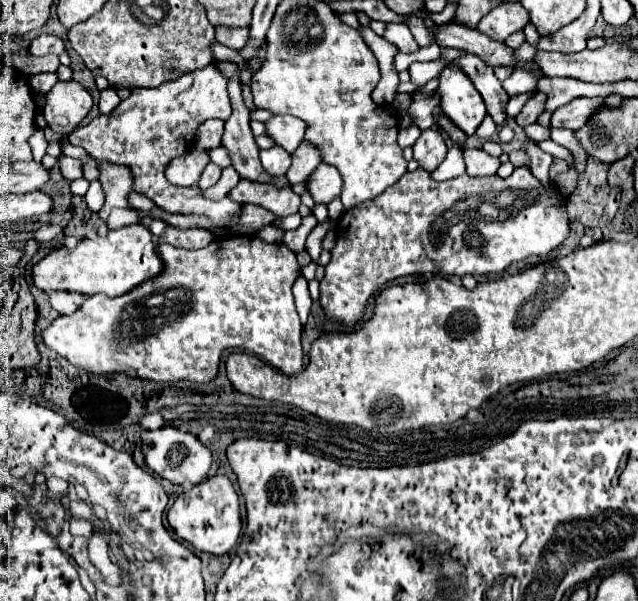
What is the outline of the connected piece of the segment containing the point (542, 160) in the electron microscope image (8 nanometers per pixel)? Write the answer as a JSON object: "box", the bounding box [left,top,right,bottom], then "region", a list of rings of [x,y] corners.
{"box":[526,142,554,186],"region":[[[534,142],[526,144],[526,154],[528,154],[528,158],[532,160],[532,174],[534,174],[544,186],[548,186],[550,184],[550,164],[552,164],[554,158],[552,158],[550,154],[542,152]]]}

